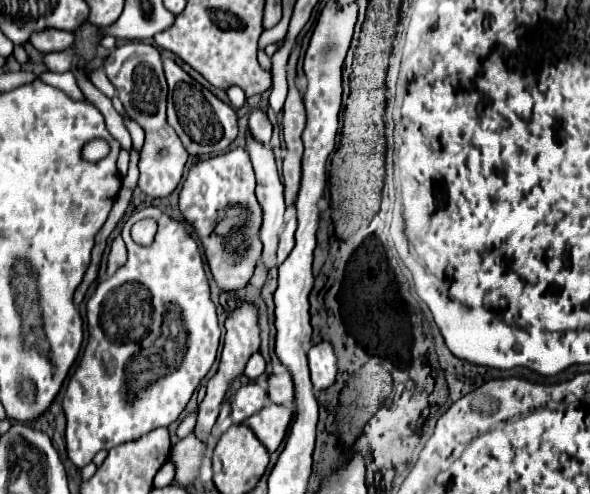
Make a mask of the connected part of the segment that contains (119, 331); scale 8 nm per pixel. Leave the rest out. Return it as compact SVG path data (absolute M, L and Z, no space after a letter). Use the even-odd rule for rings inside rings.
M148 206L126 220L122 238L128 246L128 262L112 278L100 282L86 304L90 338L84 358L70 378L64 394L66 450L68 458L76 466L90 464L102 448L114 448L134 440L136 436L140 438L154 428L170 426L182 414L200 380L212 368L220 342L216 306L210 300L210 282L204 270L204 258L184 222L170 218L156 206ZM142 218L154 218L158 222L158 234L146 248L138 246L130 236L132 224ZM178 310L184 320L186 344L178 344Z

